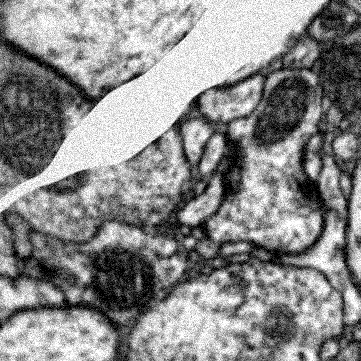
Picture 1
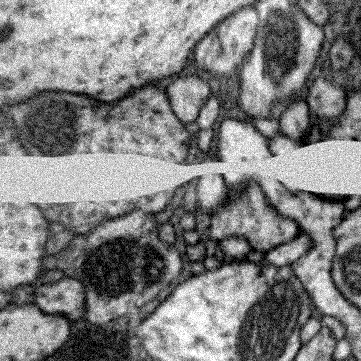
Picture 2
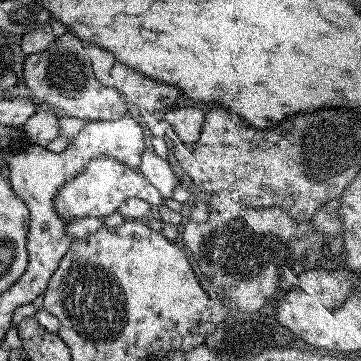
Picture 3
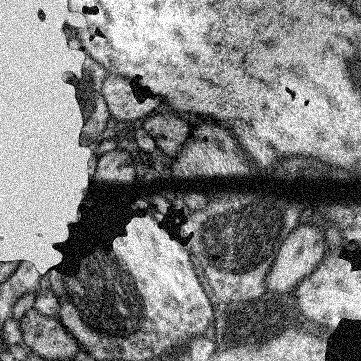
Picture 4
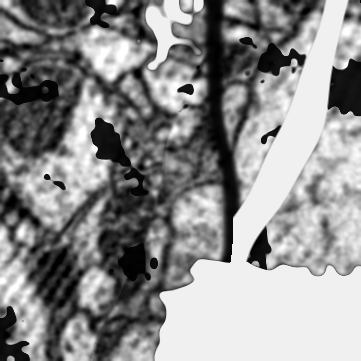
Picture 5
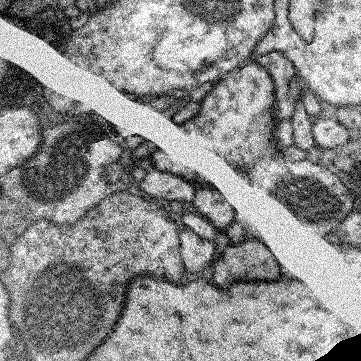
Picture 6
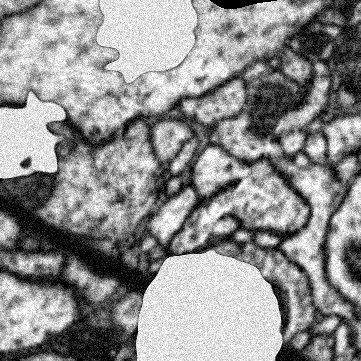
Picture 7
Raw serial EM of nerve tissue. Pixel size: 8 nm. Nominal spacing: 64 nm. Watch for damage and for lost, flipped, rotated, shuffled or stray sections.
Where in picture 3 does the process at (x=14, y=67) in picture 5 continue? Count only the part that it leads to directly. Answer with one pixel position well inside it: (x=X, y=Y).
(x=47, y=321)

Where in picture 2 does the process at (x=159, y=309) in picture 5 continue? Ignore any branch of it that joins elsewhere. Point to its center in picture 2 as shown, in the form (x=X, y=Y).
(x=58, y=239)

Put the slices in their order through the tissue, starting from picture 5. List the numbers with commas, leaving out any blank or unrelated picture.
5, 4, 2, 3, 7, 6, 1

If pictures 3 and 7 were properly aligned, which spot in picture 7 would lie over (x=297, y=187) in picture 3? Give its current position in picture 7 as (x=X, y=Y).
(x=53, y=215)

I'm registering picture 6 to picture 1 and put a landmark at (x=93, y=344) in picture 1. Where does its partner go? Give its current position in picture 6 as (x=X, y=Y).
(x=20, y=127)

